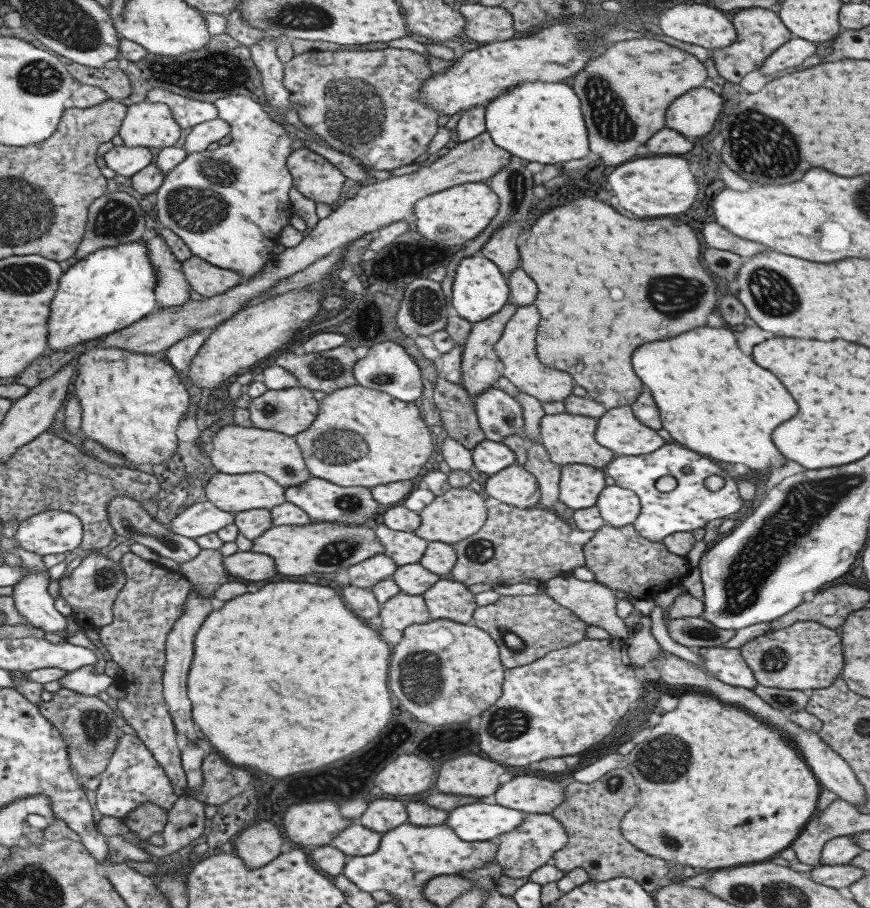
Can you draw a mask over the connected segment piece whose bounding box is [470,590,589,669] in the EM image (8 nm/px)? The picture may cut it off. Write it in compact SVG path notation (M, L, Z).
M545 590L532 595L501 596L494 603L476 607L470 624L487 632L497 642L499 658L505 669L529 664L547 652L585 640L585 626L589 625L557 604Z

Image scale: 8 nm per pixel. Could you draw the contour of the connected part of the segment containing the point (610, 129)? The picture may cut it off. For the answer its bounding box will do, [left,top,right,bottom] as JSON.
[571,40,705,166]

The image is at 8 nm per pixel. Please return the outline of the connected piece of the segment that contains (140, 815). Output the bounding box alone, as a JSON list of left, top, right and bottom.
[121,801,167,842]

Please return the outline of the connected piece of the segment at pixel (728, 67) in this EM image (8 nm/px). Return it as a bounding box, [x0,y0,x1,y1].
[711,7,793,83]

